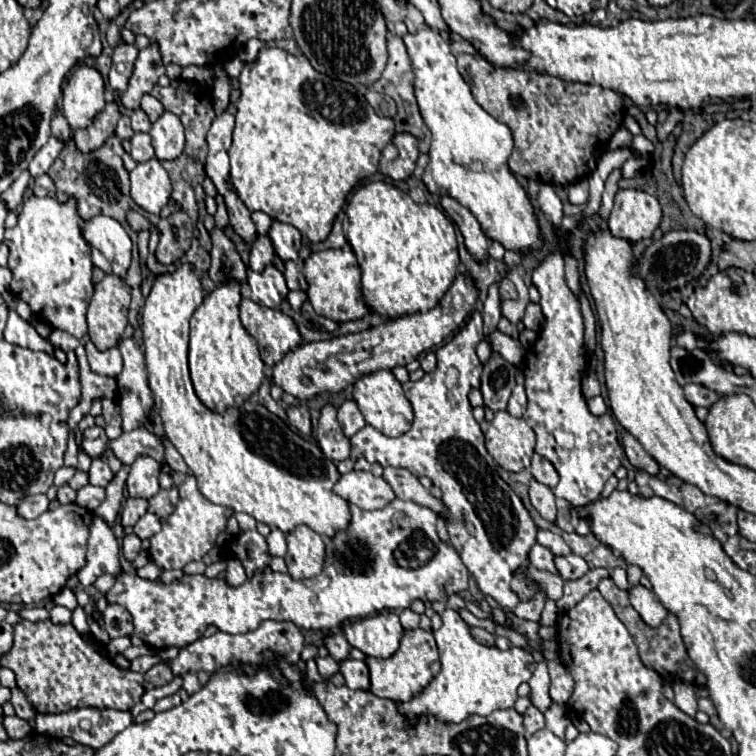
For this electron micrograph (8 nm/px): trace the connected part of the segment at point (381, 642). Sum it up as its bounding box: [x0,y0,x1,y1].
[342,610,402,658]

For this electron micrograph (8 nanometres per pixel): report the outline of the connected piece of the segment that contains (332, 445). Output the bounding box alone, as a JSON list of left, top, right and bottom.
[316,404,350,462]

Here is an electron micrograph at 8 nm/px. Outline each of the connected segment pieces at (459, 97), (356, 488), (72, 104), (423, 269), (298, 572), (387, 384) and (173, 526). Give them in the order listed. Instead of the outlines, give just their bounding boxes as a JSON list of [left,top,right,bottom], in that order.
[[404,26,542,254],[334,470,396,510],[62,64,104,130],[346,182,460,320],[284,526,326,580],[354,370,414,438],[150,474,232,570]]

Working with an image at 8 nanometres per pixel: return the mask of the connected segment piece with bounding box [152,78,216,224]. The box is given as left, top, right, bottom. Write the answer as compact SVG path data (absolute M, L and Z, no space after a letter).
M182 78L172 80L168 88L162 88L162 86L156 84L156 88L152 88L152 96L158 98L168 112L176 114L184 122L184 128L186 128L186 148L184 148L182 156L172 160L172 162L162 162L162 166L166 168L166 172L170 174L170 180L172 180L172 200L168 204L168 208L170 208L170 212L182 210L182 212L190 214L194 222L200 224L204 220L202 216L206 216L206 206L204 206L206 194L204 194L204 188L202 188L202 180L206 178L206 172L200 172L200 170L204 170L204 160L206 160L206 154L208 154L206 134L208 134L212 120L216 118L214 108L210 104L210 98L206 98L198 90L196 84L186 82Z

